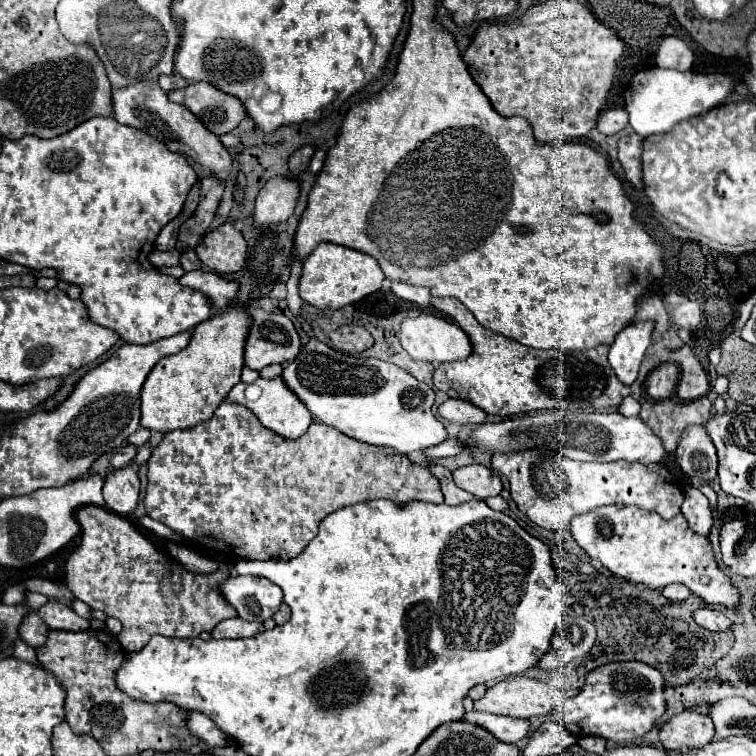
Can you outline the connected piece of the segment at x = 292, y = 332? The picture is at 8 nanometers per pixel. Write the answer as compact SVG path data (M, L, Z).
M249 308L253 326L245 344L245 366L261 370L271 364L283 364L297 358L301 338L293 322L285 314L267 314L259 308Z

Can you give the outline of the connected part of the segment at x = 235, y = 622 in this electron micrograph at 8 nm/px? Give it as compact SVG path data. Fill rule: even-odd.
M241 618L223 620L217 624L211 632L213 638L251 638L263 630L263 624L259 622L245 622Z

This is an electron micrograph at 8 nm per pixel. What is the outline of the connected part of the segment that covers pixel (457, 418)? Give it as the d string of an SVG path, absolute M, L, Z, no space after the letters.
M449 398L439 406L439 416L451 422L459 422L459 424L481 424L485 422L487 414L481 408L473 406L471 402Z

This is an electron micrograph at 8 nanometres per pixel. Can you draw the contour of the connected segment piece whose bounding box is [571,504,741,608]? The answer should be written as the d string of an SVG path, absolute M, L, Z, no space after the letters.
M611 504L573 518L571 534L593 560L599 560L613 576L627 582L645 584L653 590L679 582L707 604L725 608L737 608L741 604L741 592L715 562L711 540L695 534L683 514L663 520L657 512L647 512L639 506Z

